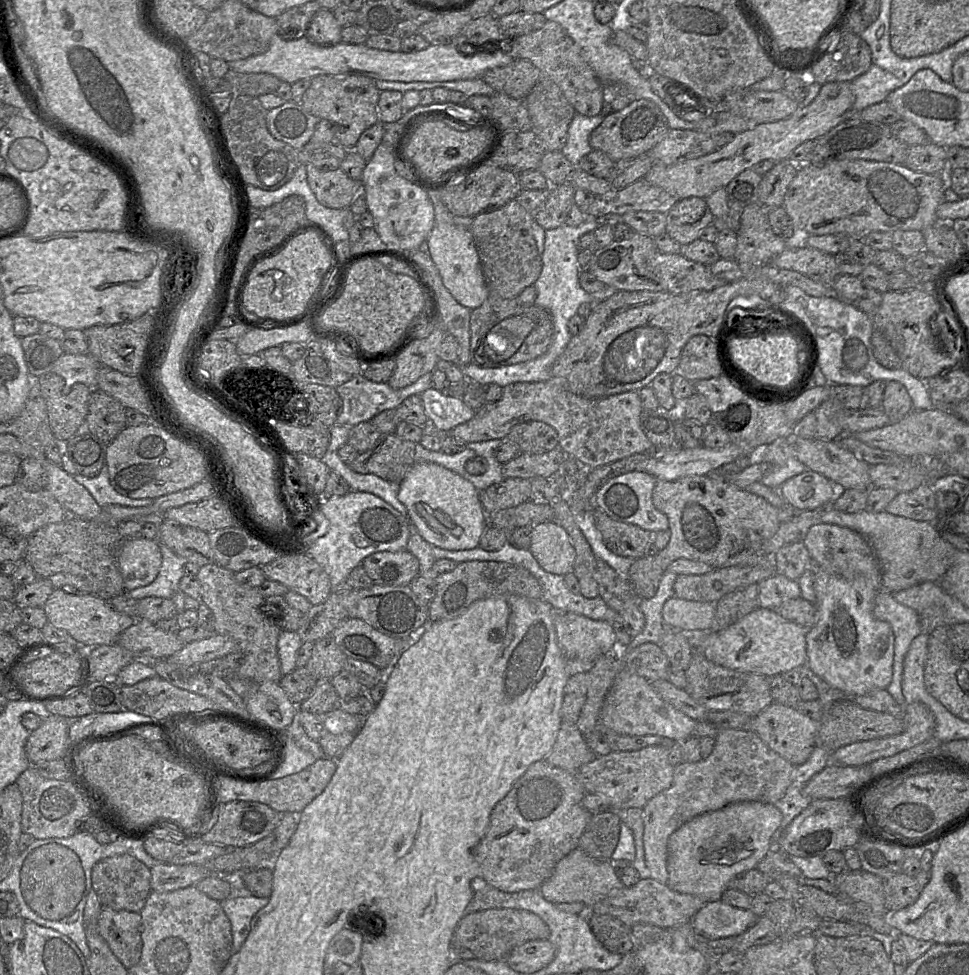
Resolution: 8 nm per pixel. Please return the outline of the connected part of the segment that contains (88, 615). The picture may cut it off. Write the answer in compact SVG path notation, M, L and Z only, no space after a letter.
M55 589L43 606L47 620L64 630L85 650L117 642L120 634L136 622L136 618L116 611L108 601L78 590Z

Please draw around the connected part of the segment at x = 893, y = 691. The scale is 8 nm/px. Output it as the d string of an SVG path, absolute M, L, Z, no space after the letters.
M886 590L877 592L872 613L875 618L889 623L892 627L895 637L893 674L887 691L901 708L904 708L907 704L902 692L904 659L914 638L922 633L920 614L899 603L892 593Z

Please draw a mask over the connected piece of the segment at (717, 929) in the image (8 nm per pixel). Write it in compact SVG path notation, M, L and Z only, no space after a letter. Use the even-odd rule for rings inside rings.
M721 900L705 903L691 921L698 936L706 940L736 937L758 920L750 909L732 907Z

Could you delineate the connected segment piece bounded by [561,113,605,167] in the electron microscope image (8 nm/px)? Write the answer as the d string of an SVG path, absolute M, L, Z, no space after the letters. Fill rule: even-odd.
M580 113L574 115L568 128L567 141L561 149L563 155L574 167L578 167L583 157L593 150L589 142L590 134L604 118L603 114L593 117Z

